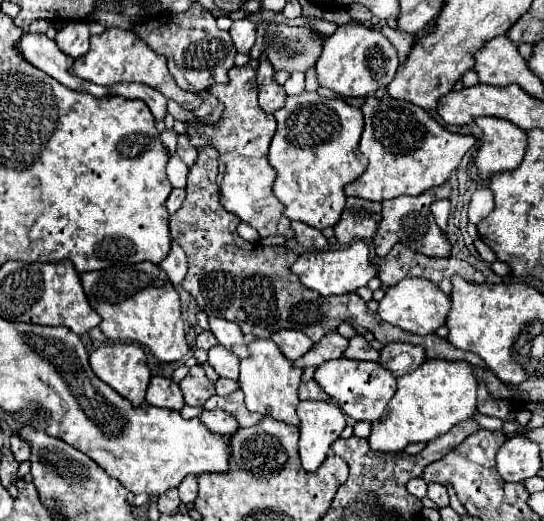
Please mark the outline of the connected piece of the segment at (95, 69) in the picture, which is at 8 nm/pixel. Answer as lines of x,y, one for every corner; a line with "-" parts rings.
118,27
106,29
102,35
92,37
90,51
82,59
74,61
72,73
80,79
92,81
96,85
106,85
106,87
116,85
116,83
144,83
148,87
158,89
166,99
174,99
178,105
186,107
188,111
196,111
202,103
200,95
188,93
174,83
174,79
166,67
166,59
162,55
154,53
146,43
142,43
138,37
134,37
132,31
118,29

